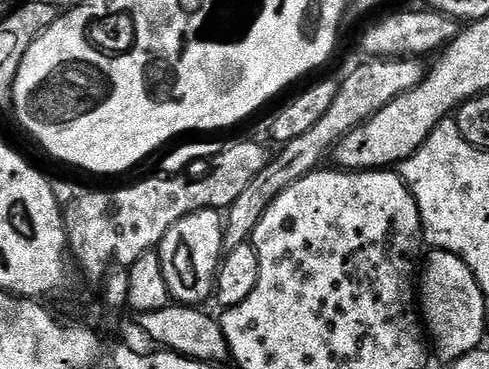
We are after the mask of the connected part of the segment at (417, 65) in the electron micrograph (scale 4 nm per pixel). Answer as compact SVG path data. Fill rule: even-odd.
M368 57L365 63L360 63L345 79L339 80L340 88L338 97L330 104L330 109L326 109L319 121L314 121L310 125L307 133L302 133L302 137L294 137L294 141L283 144L280 151L269 158L266 169L246 185L245 191L238 196L226 209L223 216L224 221L224 249L238 249L238 245L249 242L258 229L258 221L262 213L270 207L274 197L282 193L302 177L306 177L310 172L317 170L324 158L329 158L330 152L347 137L356 127L360 127L374 113L378 113L394 97L402 97L402 93L408 93L424 80L426 74L425 60L420 57L409 57L406 59L389 59L387 57Z

